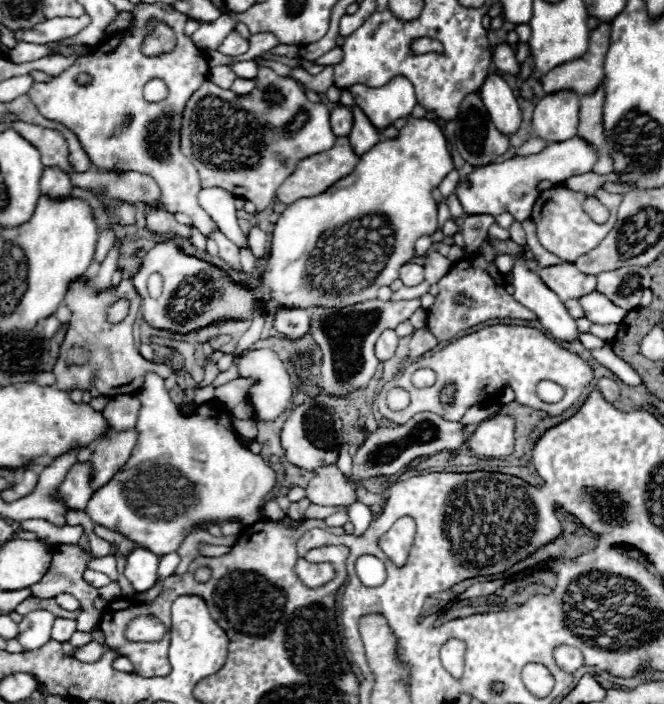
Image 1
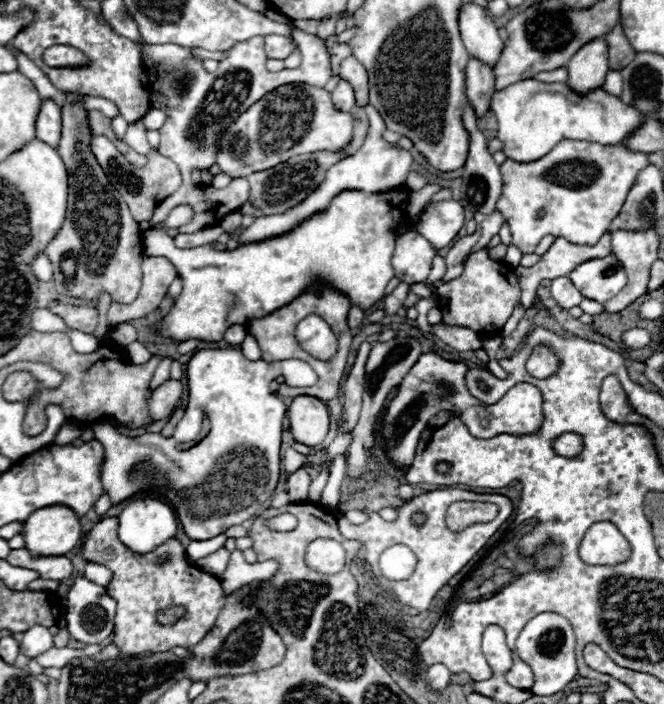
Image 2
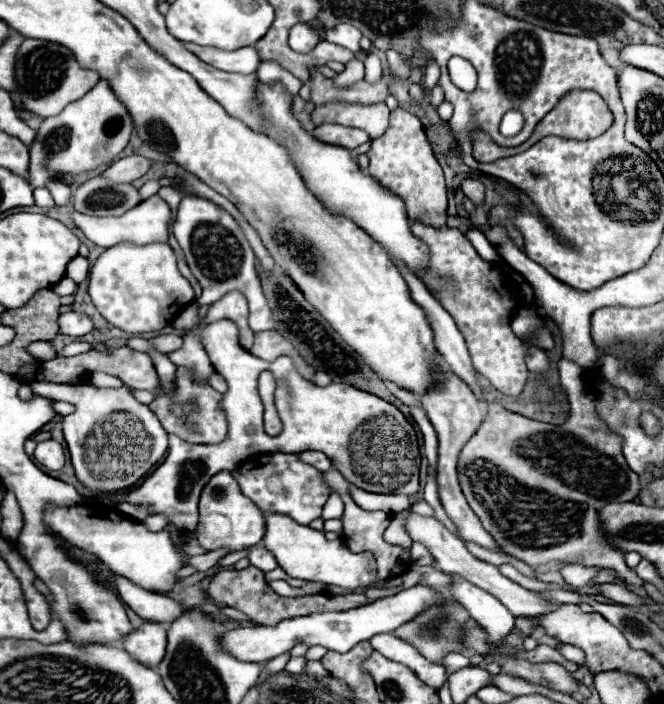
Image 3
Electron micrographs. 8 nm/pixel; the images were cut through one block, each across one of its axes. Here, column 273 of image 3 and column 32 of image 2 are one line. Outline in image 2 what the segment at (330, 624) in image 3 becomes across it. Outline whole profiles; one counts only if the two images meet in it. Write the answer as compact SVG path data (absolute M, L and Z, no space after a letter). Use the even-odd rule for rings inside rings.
M32 626L30 630L24 632L22 640L20 640L20 652L26 658L36 658L42 652L46 652L48 648L52 648L52 634L48 628L44 626Z

